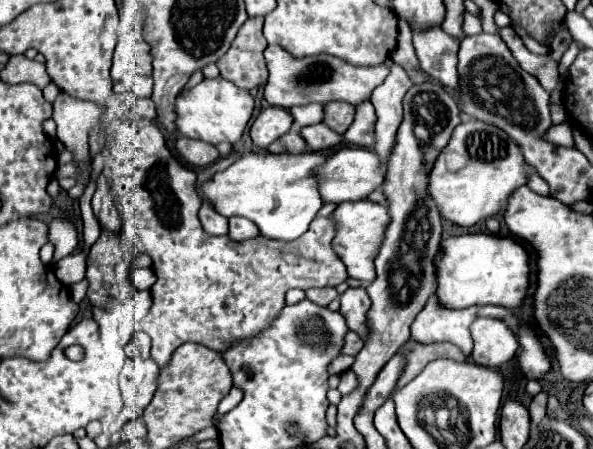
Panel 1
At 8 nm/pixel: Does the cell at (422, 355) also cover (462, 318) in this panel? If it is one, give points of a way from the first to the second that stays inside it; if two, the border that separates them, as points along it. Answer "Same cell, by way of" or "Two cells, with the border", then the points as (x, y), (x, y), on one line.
Two cells, with the border (410, 339), (426, 345), (448, 342), (459, 347), (460, 351), (463, 351), (464, 355), (469, 358)

